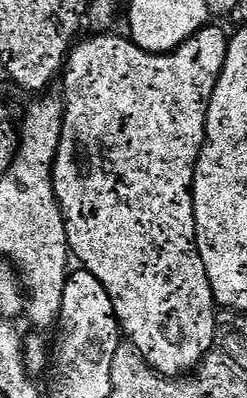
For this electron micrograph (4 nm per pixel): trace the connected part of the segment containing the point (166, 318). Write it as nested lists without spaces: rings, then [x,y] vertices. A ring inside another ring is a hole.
[[[209,23],[203,29],[199,29],[193,37],[186,39],[186,43],[182,43],[182,47],[178,47],[173,53],[147,53],[124,35],[121,37],[92,35],[96,37],[88,37],[84,42],[81,40],[79,43],[73,44],[62,70],[64,126],[56,158],[52,164],[52,186],[64,216],[64,230],[68,232],[68,247],[71,256],[75,260],[77,257],[84,270],[90,275],[94,275],[94,279],[98,279],[98,283],[102,283],[102,287],[106,287],[106,295],[110,295],[116,312],[116,320],[120,323],[123,336],[144,358],[145,363],[156,370],[160,376],[173,379],[191,374],[203,361],[205,355],[213,352],[218,341],[216,335],[218,306],[216,298],[212,295],[206,267],[202,263],[196,246],[196,220],[192,202],[192,180],[196,174],[196,160],[200,158],[200,152],[204,146],[208,104],[214,95],[214,87],[222,75],[222,67],[226,63],[230,40],[229,34],[227,32],[224,34],[215,24]]]

